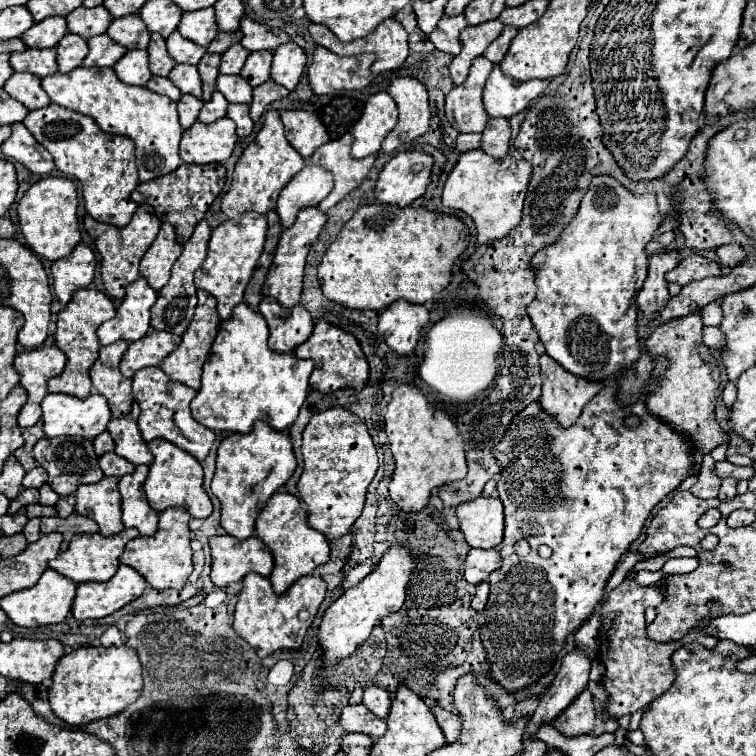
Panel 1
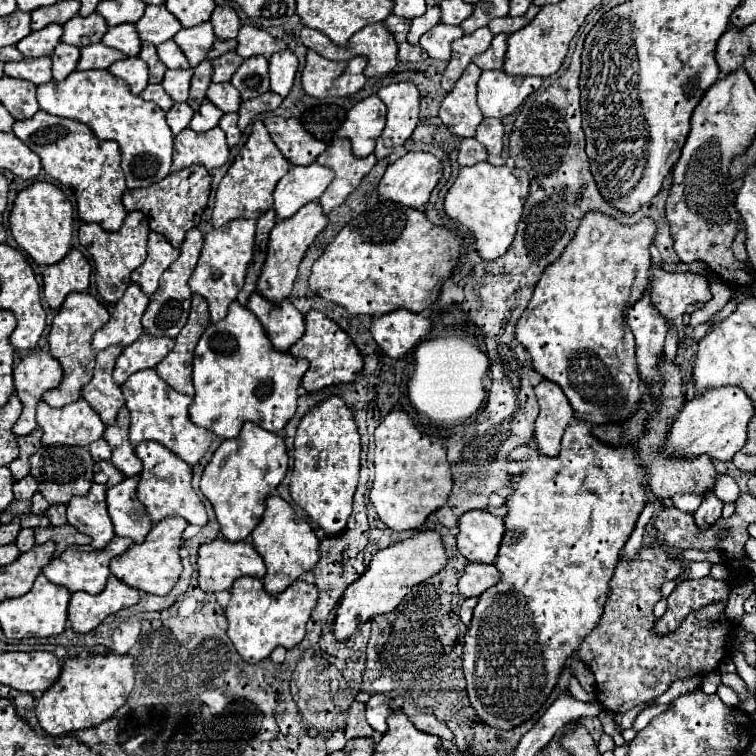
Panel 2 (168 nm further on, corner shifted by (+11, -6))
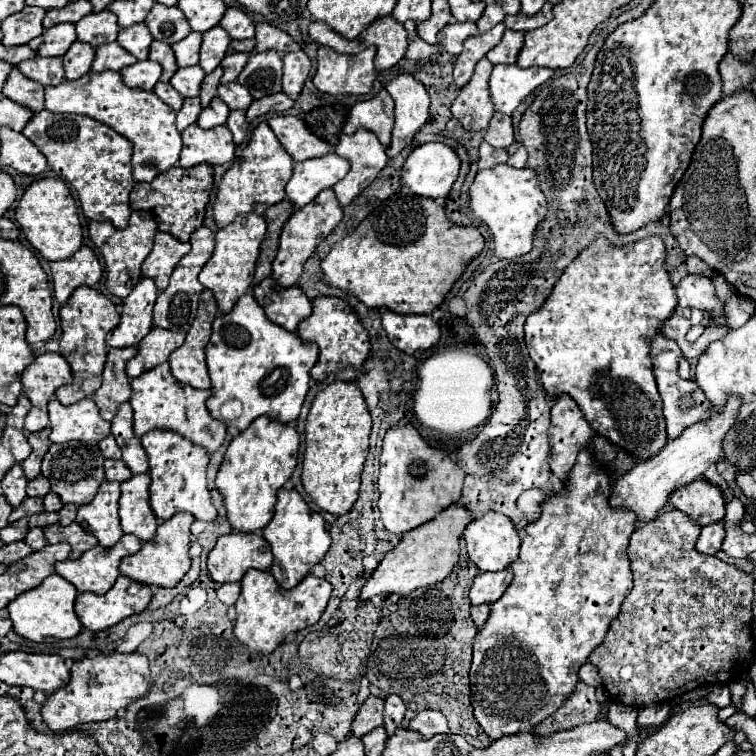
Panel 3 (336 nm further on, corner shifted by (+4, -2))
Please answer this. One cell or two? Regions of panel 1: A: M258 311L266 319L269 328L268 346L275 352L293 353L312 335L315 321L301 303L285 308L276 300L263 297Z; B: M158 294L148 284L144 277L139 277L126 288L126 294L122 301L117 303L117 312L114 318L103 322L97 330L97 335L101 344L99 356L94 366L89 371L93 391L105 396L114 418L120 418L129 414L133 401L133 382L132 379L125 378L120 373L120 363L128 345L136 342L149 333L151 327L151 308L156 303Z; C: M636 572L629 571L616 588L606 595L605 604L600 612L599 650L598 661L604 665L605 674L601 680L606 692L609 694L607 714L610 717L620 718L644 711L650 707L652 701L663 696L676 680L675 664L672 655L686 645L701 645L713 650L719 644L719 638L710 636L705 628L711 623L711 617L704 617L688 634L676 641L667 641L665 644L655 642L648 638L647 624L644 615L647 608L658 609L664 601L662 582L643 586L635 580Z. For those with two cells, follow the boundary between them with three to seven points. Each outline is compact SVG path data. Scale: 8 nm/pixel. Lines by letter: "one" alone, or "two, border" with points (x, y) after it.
A: one
B: two, border (129, 342), (118, 339), (101, 346)
C: one

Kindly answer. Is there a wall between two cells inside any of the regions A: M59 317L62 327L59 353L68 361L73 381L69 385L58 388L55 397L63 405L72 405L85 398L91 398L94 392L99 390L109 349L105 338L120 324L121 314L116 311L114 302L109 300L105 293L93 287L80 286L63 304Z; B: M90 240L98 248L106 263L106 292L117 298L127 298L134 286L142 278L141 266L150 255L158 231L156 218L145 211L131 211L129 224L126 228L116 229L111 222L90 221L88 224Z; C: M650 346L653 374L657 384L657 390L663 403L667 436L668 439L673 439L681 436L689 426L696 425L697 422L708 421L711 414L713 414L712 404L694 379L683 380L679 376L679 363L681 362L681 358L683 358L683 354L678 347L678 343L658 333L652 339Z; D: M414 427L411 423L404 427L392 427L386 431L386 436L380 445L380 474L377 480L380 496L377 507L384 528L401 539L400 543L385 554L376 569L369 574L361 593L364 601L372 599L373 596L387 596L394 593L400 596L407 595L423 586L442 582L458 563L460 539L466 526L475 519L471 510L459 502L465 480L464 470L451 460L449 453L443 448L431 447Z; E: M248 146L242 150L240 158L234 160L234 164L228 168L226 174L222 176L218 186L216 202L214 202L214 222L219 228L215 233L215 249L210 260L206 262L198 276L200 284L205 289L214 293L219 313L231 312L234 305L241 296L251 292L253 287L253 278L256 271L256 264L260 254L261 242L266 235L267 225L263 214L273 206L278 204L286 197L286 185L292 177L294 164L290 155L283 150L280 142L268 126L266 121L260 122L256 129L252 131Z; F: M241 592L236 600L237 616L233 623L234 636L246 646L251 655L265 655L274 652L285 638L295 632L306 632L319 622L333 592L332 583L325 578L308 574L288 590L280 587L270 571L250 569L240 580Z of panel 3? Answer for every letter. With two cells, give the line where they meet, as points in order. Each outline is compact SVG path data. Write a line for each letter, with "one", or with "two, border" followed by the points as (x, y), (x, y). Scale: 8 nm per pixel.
A: one
B: one
C: one
D: two, border (458, 501), (448, 505), (434, 517), (409, 529), (401, 537)
E: two, border (262, 216), (255, 211), (240, 213), (227, 225), (219, 229)
F: one

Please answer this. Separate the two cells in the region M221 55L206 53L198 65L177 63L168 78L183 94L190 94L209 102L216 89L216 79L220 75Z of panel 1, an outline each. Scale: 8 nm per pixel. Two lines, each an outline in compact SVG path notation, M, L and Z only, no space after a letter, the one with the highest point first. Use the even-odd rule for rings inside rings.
M206 53L197 65L203 90L201 96L203 102L209 102L213 92L217 91L216 79L220 75L220 63L221 55Z
M177 63L168 78L183 94L201 98L203 90L197 65Z

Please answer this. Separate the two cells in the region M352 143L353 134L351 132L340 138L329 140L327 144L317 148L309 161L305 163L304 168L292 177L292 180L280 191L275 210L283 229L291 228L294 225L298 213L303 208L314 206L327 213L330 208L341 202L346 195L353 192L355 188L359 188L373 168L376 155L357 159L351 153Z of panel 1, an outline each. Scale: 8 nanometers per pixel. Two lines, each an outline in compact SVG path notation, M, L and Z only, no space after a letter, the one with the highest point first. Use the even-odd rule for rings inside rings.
M349 132L340 138L329 140L309 158L309 163L330 170L334 177L332 191L317 206L324 213L341 202L355 188L359 188L374 166L376 155L357 159L351 153L352 143L353 134Z
M306 162L278 195L276 212L283 229L291 228L298 213L307 206L317 207L334 187L330 170Z

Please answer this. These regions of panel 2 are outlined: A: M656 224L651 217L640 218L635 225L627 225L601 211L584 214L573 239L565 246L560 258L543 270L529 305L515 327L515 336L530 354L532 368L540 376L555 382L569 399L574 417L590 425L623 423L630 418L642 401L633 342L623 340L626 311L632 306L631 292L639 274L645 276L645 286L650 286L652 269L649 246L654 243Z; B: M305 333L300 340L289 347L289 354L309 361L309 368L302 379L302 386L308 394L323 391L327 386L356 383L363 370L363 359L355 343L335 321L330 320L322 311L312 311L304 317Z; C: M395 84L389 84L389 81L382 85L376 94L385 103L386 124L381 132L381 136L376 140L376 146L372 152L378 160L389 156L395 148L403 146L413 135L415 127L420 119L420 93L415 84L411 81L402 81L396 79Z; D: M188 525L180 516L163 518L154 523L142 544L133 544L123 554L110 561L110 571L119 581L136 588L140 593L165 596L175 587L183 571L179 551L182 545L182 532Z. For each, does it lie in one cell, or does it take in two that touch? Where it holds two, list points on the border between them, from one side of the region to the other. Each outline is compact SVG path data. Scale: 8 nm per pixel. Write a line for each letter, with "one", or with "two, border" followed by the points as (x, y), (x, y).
A: one
B: one
C: one
D: one

